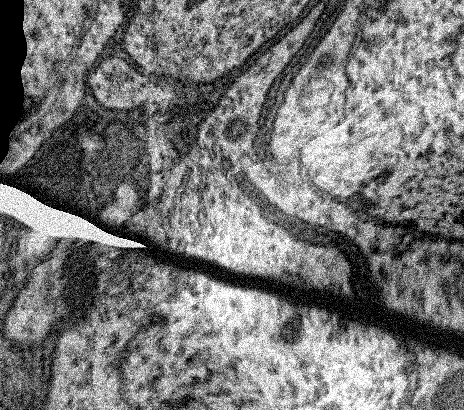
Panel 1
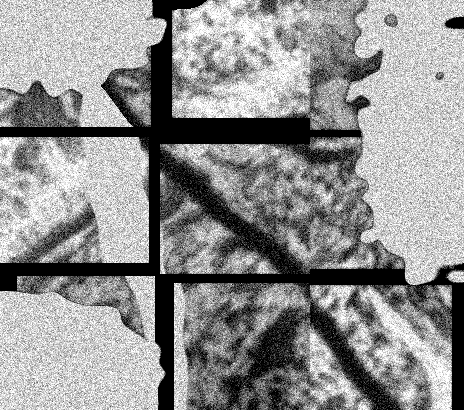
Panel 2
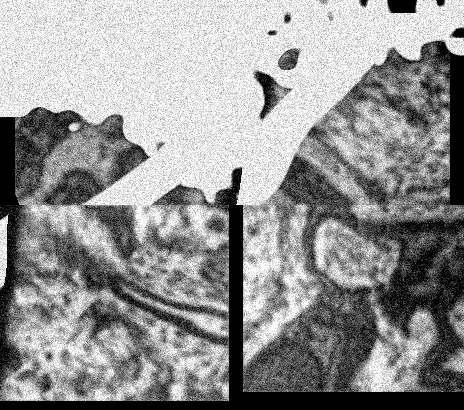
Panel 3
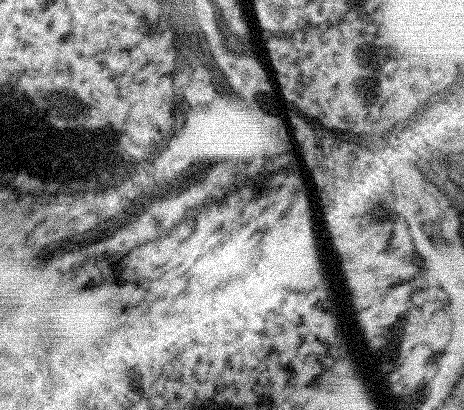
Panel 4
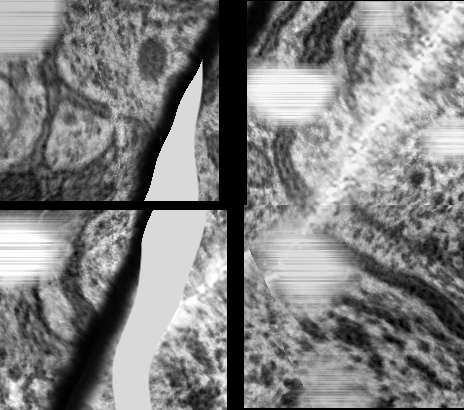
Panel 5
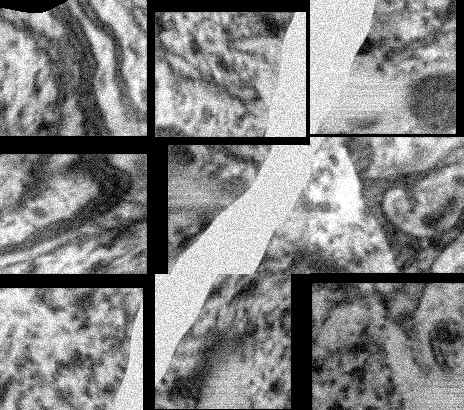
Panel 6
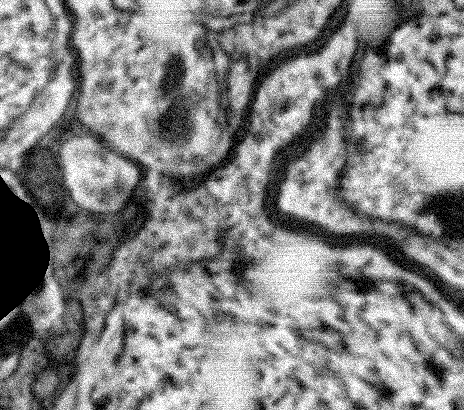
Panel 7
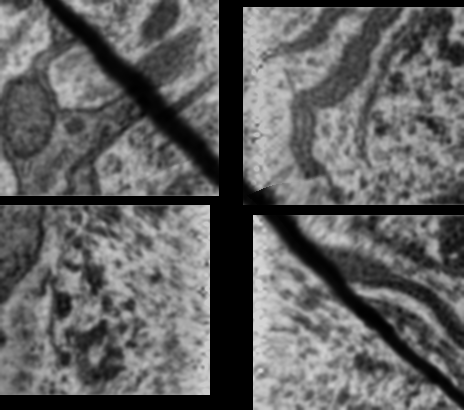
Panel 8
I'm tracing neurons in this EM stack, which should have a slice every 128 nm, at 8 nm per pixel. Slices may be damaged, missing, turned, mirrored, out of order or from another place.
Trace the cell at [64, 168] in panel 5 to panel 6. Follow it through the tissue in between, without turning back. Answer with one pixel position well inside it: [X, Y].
[430, 206]

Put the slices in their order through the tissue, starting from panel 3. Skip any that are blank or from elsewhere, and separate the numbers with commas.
3, 1, 5, 8, 7, 4, 2, 6

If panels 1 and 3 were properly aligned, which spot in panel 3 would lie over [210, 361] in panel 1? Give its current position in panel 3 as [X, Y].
[16, 322]

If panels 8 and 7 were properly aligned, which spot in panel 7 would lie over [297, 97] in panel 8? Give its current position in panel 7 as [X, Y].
[291, 110]

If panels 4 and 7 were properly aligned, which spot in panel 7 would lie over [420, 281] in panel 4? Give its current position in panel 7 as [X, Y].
[116, 348]

